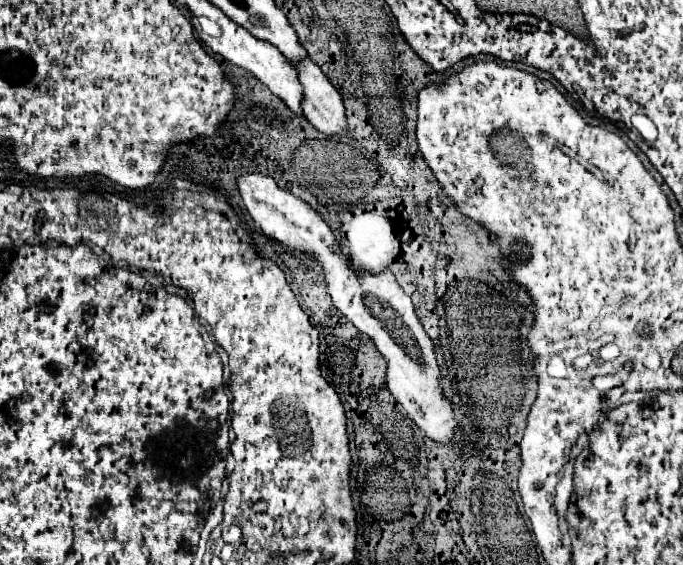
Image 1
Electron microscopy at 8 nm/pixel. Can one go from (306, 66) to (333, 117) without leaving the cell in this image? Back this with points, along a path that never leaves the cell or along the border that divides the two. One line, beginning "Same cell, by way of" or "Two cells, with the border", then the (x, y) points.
Same cell, by way of (314, 93)

